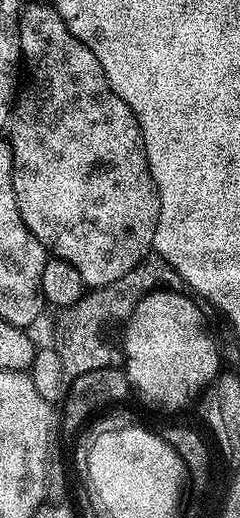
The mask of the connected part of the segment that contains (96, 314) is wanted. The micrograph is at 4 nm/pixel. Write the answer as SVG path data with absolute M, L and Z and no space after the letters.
M152 252L137 266L130 268L126 276L114 280L114 284L89 289L77 302L63 307L54 318L54 322L60 325L60 342L55 348L64 350L62 366L68 366L68 370L90 372L91 369L100 369L109 365L113 359L112 346L108 343L108 329L115 322L126 323L138 302L161 287L165 290L183 291L184 279L178 276L178 272L170 263L164 261L159 254Z

